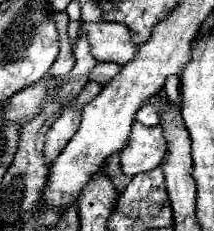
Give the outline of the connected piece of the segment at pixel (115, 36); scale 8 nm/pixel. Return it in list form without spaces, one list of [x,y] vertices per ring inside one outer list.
[[[83,22],[81,28],[99,62],[115,62],[123,66],[133,60],[133,54],[137,54],[139,44],[133,44],[133,34],[123,24]]]

